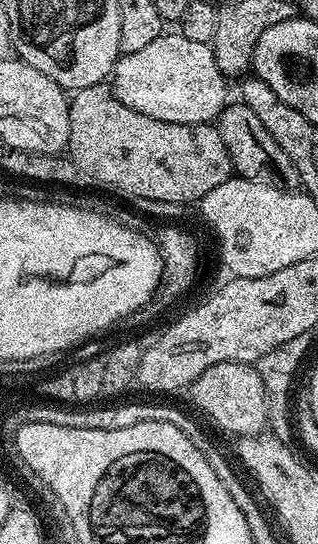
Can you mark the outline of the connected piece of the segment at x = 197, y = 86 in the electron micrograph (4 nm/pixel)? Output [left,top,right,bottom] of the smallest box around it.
[111,31,227,125]

